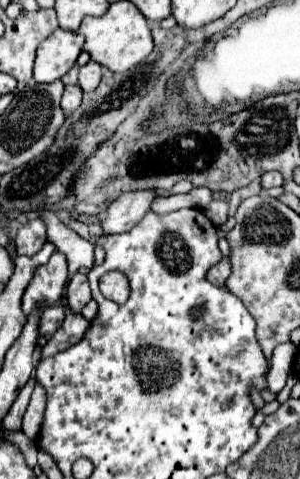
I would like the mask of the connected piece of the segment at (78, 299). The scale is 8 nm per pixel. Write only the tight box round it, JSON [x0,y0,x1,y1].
[67,273,91,313]

